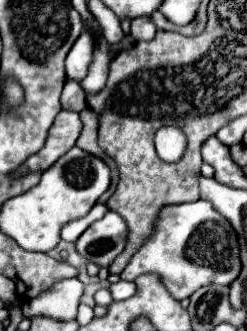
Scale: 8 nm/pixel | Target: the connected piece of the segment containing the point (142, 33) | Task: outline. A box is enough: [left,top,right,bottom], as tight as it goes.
[131,16,155,42]

